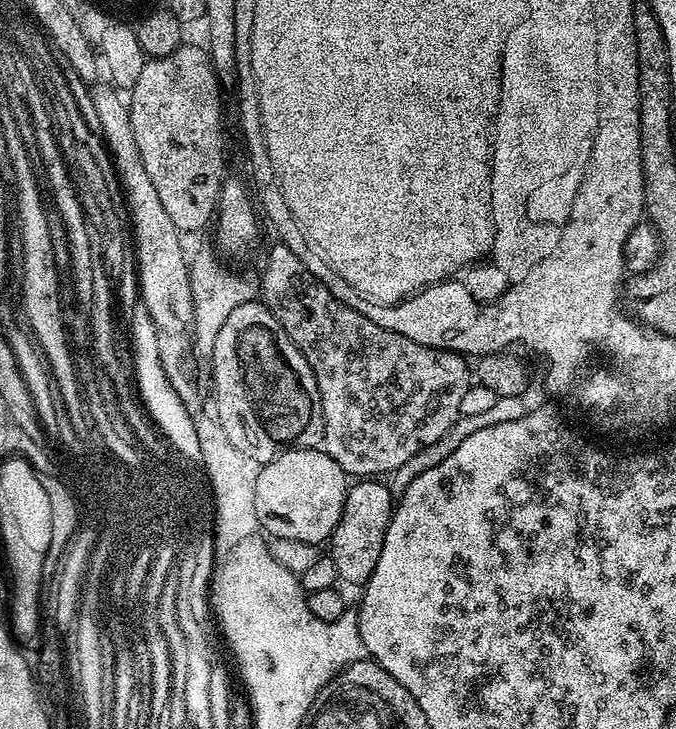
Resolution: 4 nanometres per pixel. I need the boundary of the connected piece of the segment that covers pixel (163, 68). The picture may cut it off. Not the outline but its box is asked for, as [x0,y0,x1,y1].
[128,42,226,234]

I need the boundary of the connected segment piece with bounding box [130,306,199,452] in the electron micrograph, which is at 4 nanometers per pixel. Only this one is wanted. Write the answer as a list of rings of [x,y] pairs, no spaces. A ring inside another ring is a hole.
[[[136,306],[132,312],[132,351],[130,357],[133,360],[133,370],[135,372],[136,389],[140,395],[143,409],[148,412],[151,423],[160,432],[168,432],[171,440],[176,440],[184,452],[196,452],[198,433],[195,423],[179,394],[174,390],[172,379],[168,377],[168,368],[164,364],[164,356],[160,353],[160,340],[162,333],[156,329],[150,314],[142,306]]]

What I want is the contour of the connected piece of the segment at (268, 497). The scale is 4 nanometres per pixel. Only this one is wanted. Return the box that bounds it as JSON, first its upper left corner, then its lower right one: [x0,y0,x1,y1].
[252,448,350,545]

